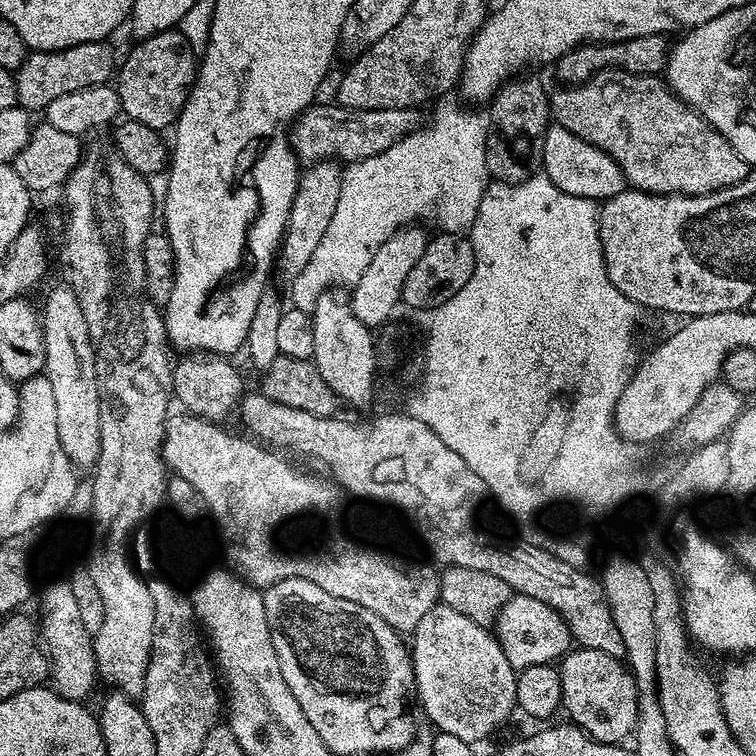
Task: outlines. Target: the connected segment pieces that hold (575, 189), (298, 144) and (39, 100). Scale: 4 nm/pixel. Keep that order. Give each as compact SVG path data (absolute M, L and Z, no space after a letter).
M555 122L549 123L544 135L542 172L554 186L558 186L558 190L597 202L614 198L614 194L626 188L622 170L610 154L598 150L598 146L590 146L590 142L578 138L578 134L570 134L566 126Z
M313 103L293 121L289 129L292 152L301 167L336 159L349 164L376 156L421 125L417 108L387 108L386 110L354 111L333 103Z
M95 40L70 46L66 50L29 51L26 62L22 62L22 66L14 73L17 105L32 114L43 113L50 106L50 102L54 102L54 98L62 98L62 94L109 83L118 68L118 56L116 60L110 45L111 43L103 40Z

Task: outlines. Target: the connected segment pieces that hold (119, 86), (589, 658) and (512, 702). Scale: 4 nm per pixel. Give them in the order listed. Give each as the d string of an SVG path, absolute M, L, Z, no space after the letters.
M179 30L159 32L150 38L133 43L128 57L123 57L114 80L116 93L120 95L120 110L127 119L142 122L157 130L171 129L196 80L198 53Z
M573 647L559 661L560 677L562 678L563 711L568 711L567 719L578 728L583 728L595 740L603 744L620 744L633 735L638 714L638 698L636 697L635 678L626 667L623 659L606 654L593 648Z
M437 602L428 611L426 618L418 622L416 631L410 636L410 655L412 658L412 673L416 679L415 695L420 695L420 704L428 715L428 720L437 729L437 733L462 738L462 742L473 746L479 745L479 740L492 736L508 719L516 706L517 669L510 666L499 640L485 625L470 622L466 614L458 614L458 610L450 610L443 602Z

